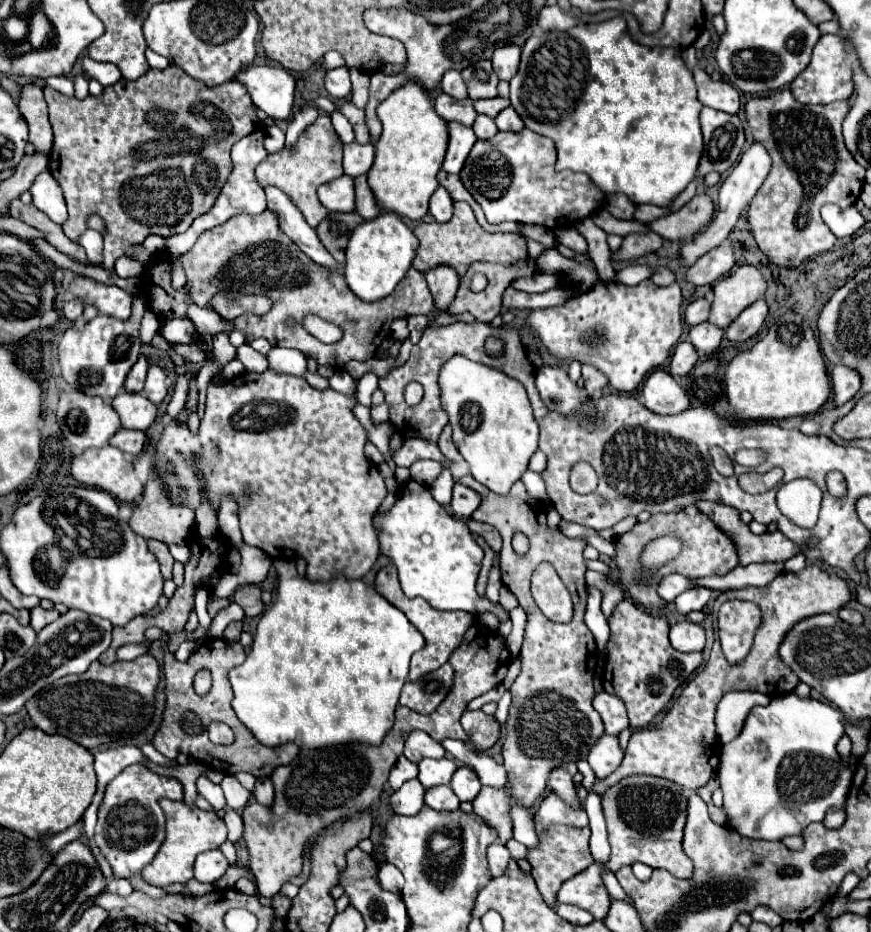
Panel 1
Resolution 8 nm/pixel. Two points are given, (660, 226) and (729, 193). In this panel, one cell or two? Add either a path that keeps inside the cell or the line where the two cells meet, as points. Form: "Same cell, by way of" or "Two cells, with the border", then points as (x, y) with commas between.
Two cells, with the border (680, 243), (695, 237), (707, 225), (710, 225), (717, 209)

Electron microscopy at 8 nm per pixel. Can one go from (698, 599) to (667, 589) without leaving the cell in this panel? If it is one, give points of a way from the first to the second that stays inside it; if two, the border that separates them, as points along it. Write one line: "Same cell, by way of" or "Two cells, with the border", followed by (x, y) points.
Two cells, with the border (672, 604), (675, 602), (675, 599), (681, 593), (684, 593), (689, 589), (701, 587)

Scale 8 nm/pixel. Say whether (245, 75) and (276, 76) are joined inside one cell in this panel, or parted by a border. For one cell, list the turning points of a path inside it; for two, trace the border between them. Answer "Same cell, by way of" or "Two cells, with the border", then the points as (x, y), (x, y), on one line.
Same cell, by way of (261, 84)

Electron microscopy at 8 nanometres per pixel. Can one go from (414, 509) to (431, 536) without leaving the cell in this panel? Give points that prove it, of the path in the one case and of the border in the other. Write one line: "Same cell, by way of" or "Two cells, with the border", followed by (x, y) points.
Same cell, by way of (429, 519)

